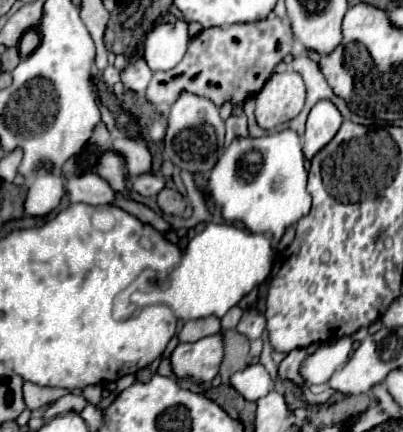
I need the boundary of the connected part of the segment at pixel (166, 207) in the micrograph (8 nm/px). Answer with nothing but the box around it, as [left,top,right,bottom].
[158,189,186,215]

